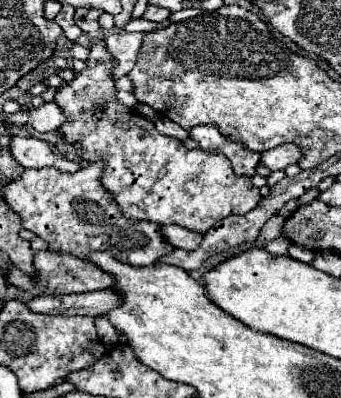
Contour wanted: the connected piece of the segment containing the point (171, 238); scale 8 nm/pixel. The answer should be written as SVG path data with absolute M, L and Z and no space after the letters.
M175 225L161 227L161 235L163 235L163 239L167 239L169 245L173 245L175 249L185 249L185 251L197 249L201 239L203 239L203 235L187 231L183 227L175 227Z

